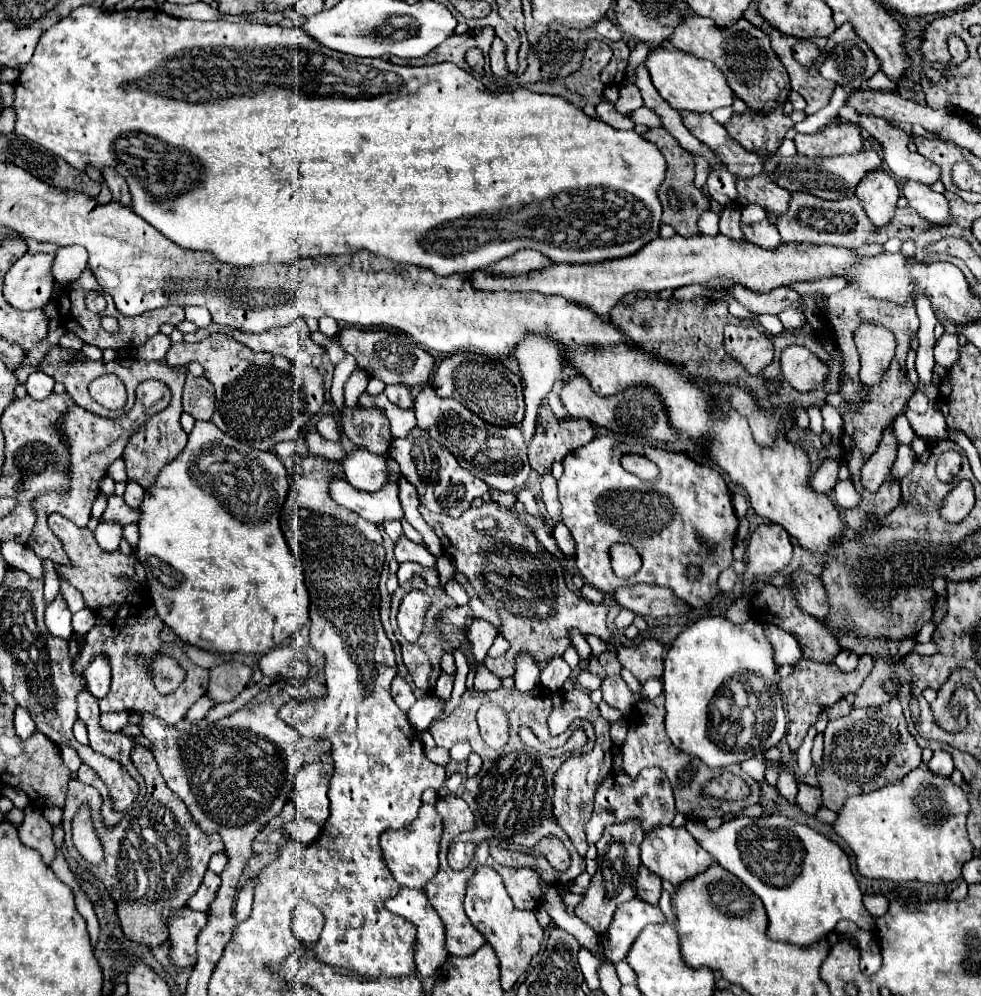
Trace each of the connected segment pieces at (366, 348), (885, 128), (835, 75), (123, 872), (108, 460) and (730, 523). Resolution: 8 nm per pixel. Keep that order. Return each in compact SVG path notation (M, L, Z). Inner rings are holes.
M344 328L340 332L340 338L346 354L352 354L362 370L366 370L374 378L380 378L384 384L406 384L406 386L424 388L436 366L436 360L432 354L424 352L412 340L404 340L400 334L394 334L394 332Z
M858 114L858 126L882 144L884 162L898 180L916 180L922 184L934 184L940 178L940 168L918 152L908 150L912 134L890 124L874 114ZM908 136L908 138L904 138Z
M842 24L826 44L826 60L820 74L846 88L862 88L880 68L872 48L856 34L852 24Z
M136 744L130 752L130 758L134 766L152 766L152 792L144 796L144 800L132 808L114 830L106 830L102 822L98 822L100 804L102 798L96 788L82 784L78 778L70 780L68 794L66 794L66 806L64 806L64 842L72 858L76 862L90 870L94 876L98 876L118 906L118 916L122 922L124 934L140 944L146 946L160 946L168 940L168 928L166 928L166 914L168 910L186 906L186 900L196 892L200 886L204 872L208 870L208 860L214 854L220 854L224 850L224 844L218 834L202 834L202 830L196 826L196 822L190 818L184 802L166 786L156 760L152 758L152 752L140 744ZM88 804L92 810L92 824L96 830L96 836L102 842L104 848L104 862L102 864L88 864L80 854L74 850L70 824L74 816L78 814L80 806ZM174 838L174 856L170 856L168 842Z
M146 380L136 388L136 402L132 406L132 410L128 410L126 414L122 414L120 418L102 418L98 414L92 414L90 410L84 410L80 406L70 406L62 418L60 418L60 426L58 432L62 434L62 438L66 440L68 446L68 454L70 454L70 468L68 468L68 490L66 494L60 494L56 490L50 490L48 494L42 492L34 498L34 510L36 510L36 524L32 530L27 545L30 546L38 558L42 560L52 560L54 564L62 564L68 566L68 556L64 554L62 543L54 534L47 524L47 519L52 512L60 512L62 516L70 518L72 522L76 522L76 526L86 526L90 520L90 510L92 510L92 502L96 500L98 492L100 492L100 480L106 476L108 466L122 456L122 450L126 446L126 442L130 440L130 436L134 432L140 430L140 426L154 416L156 412L164 410L170 402L170 390L168 386L164 386L164 382L158 380Z
M596 436L586 446L576 448L572 454L564 458L564 474L558 480L558 500L562 504L562 522L568 526L574 542L576 542L576 568L582 578L598 588L604 594L610 594L616 586L622 584L656 584L670 588L678 598L688 602L692 608L700 608L710 598L718 594L718 574L732 564L732 546L738 528L738 518L732 508L732 494L726 486L726 480L720 476L716 468L702 466L694 462L690 456L682 452L670 452L656 446L628 446L618 444L608 436ZM638 452L646 458L654 458L654 464L660 468L658 482L642 482L634 474L628 474L620 458L624 454ZM614 544L630 544L638 556L642 558L642 568L630 576L620 578L614 574L608 562L608 552ZM690 568L698 568L698 576L690 576Z

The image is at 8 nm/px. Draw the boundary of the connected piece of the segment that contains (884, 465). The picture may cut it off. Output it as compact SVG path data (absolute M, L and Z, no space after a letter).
M888 426L884 430L878 450L864 462L864 466L860 470L860 486L872 494L878 492L880 484L890 474L894 458L896 458L896 440L894 440L894 434L890 432L890 426Z

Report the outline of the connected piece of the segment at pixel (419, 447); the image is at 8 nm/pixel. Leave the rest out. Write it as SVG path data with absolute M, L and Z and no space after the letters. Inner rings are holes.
M414 428L406 438L392 440L388 454L396 458L396 462L402 468L404 478L412 486L416 486L422 506L426 506L430 512L448 514L452 518L458 518L464 510L470 508L472 500L482 496L484 488L488 488L478 476L464 470L456 462L456 458L444 446L440 446L426 430Z

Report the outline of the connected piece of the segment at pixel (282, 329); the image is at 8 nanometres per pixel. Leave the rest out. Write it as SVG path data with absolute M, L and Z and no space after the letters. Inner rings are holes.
M302 318L286 324L286 326L278 326L278 328L270 328L262 334L244 334L240 330L232 330L228 326L220 326L220 324L212 324L208 328L202 328L194 334L184 334L186 342L200 342L202 338L214 334L214 332L222 332L232 336L234 340L242 342L244 346L256 350L256 352L270 352L276 356L284 356L288 360L296 358L296 348L306 350L312 356L322 356L324 348L318 346L312 338L310 338L310 330L306 326L306 322Z

